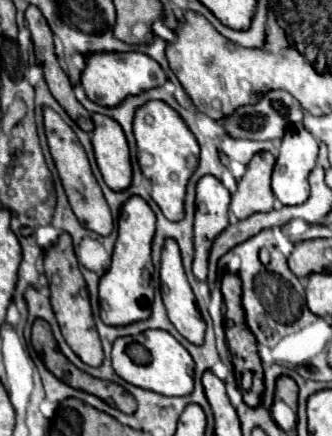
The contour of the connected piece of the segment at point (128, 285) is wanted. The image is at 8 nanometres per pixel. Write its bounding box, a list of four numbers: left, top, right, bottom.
[99,196,153,326]

